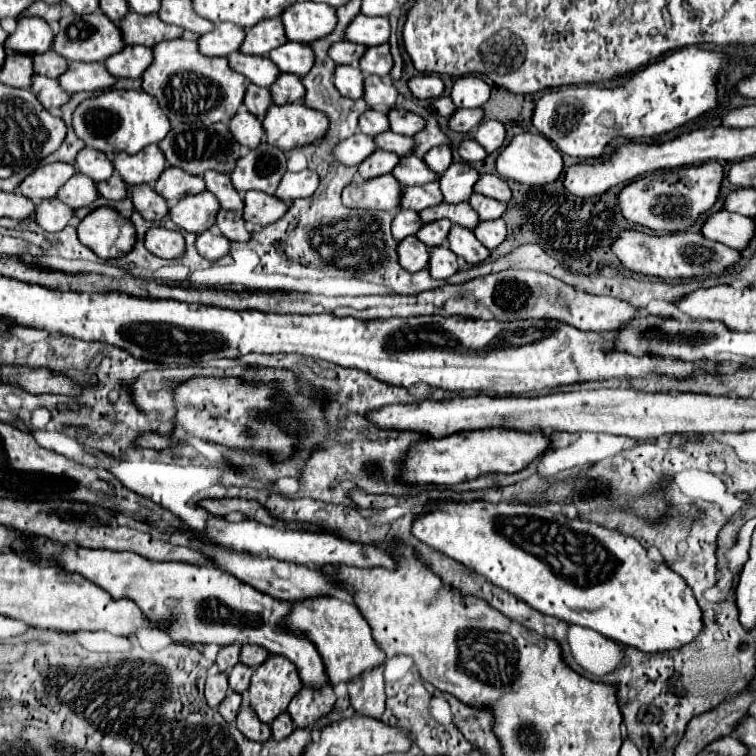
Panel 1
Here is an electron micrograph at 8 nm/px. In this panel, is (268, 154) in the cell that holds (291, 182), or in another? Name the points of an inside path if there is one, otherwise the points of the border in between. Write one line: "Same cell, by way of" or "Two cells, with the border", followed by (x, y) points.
Two cells, with the border (274, 194), (276, 192), (276, 189), (278, 188), (278, 185), (280, 184), (280, 179), (282, 179), (284, 173), (287, 171)

